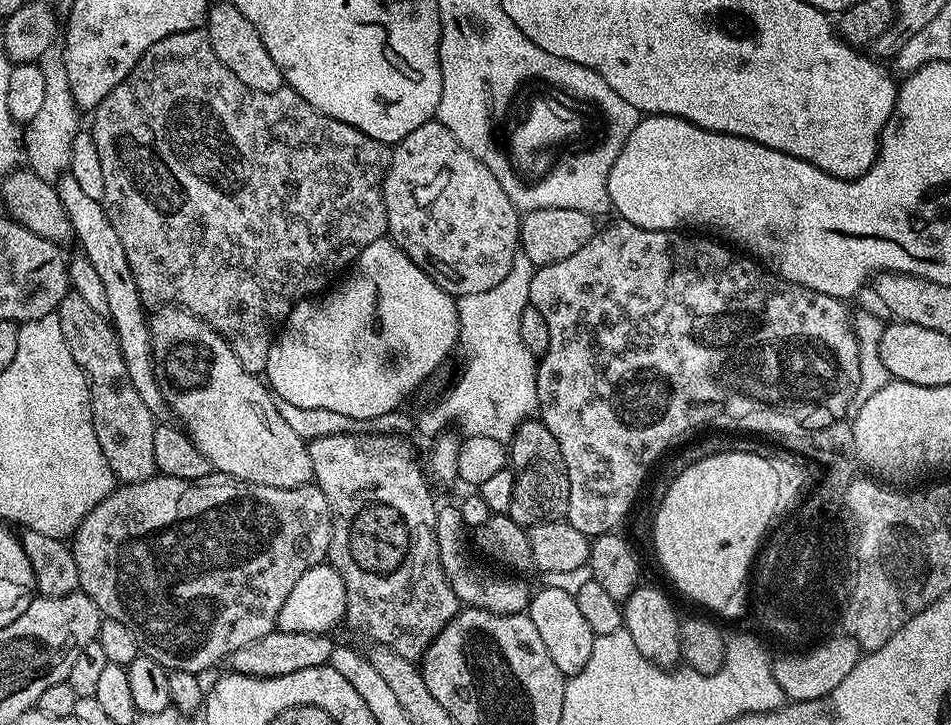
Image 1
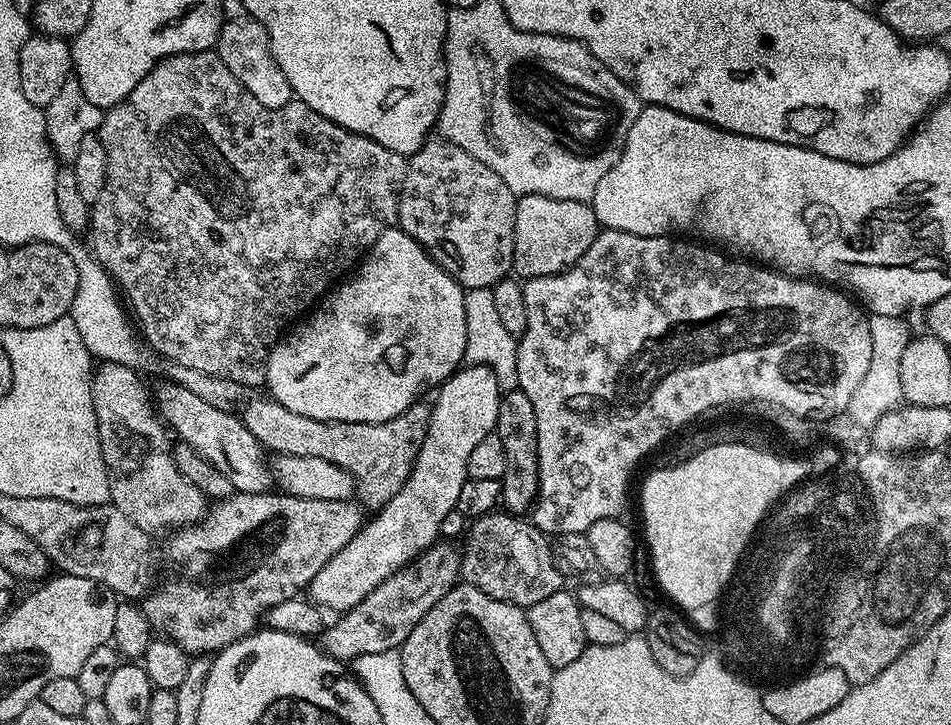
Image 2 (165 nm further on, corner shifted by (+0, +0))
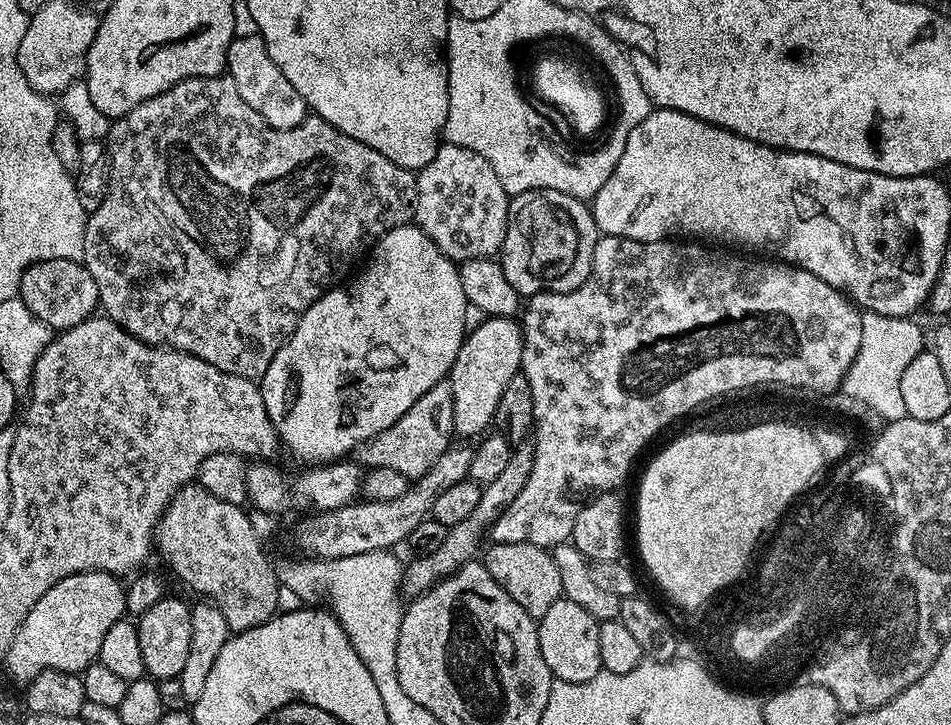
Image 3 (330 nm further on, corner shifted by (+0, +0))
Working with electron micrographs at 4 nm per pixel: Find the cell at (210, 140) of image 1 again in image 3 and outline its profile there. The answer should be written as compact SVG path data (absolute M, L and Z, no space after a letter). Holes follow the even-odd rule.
M227 74L191 76L174 86L170 86L162 94L158 94L154 98L146 98L146 102L134 106L134 110L130 110L125 116L115 117L111 121L111 128L106 137L106 147L108 149L109 167L108 193L106 198L102 198L102 206L98 206L98 210L94 210L88 216L86 230L84 231L84 258L82 261L84 268L90 270L90 278L94 278L94 282L98 286L99 307L102 309L103 315L114 321L118 326L122 326L122 330L134 334L134 338L138 338L142 342L166 348L175 348L177 352L189 352L198 358L202 358L202 362L210 362L210 366L218 366L218 370L222 370L226 374L234 374L238 378L246 378L247 380L257 382L263 380L270 362L274 362L274 354L278 354L280 347L290 338L290 334L296 329L300 319L304 317L304 311L318 298L322 298L324 292L329 292L331 288L337 287L347 277L344 275L348 271L351 273L357 267L356 259L367 248L369 251L376 241L381 240L387 232L409 223L416 214L416 172L413 169L403 168L394 162L390 162L390 158L386 158L386 154L378 154L378 150L366 146L366 142L358 142L358 138L350 138L350 134L342 134L342 130L330 126L330 122L326 122L322 117L315 114L309 114L303 122L290 130L278 130L274 126L270 126L270 122L266 122L266 118L262 118L262 114L258 114L258 110L252 109L242 99L242 94L238 94L238 86L234 86L234 82Z

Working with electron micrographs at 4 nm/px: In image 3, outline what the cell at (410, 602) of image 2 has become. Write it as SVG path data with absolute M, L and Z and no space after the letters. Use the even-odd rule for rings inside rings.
M528 442L517 443L510 454L510 463L500 472L499 478L494 478L494 482L483 485L484 493L482 498L478 498L478 506L474 509L474 514L470 514L466 522L458 522L458 526L450 528L446 534L446 542L442 542L438 550L430 550L412 558L416 560L407 561L402 585L403 595L408 598L422 595L436 581L454 575L463 564L473 559L481 551L480 539L485 539L489 526L502 514L502 510L506 510L506 506L510 506L510 502L514 502L514 498L518 498L522 486L526 486L526 478L530 478L530 470L534 470L533 445Z

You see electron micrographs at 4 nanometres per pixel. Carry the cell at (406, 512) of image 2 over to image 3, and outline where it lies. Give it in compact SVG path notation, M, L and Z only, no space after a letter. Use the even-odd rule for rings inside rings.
M489 316L481 321L473 332L471 329L465 335L450 373L454 394L454 432L460 438L479 437L485 431L483 428L495 421L502 390L506 390L510 378L521 375L523 327L510 316Z

